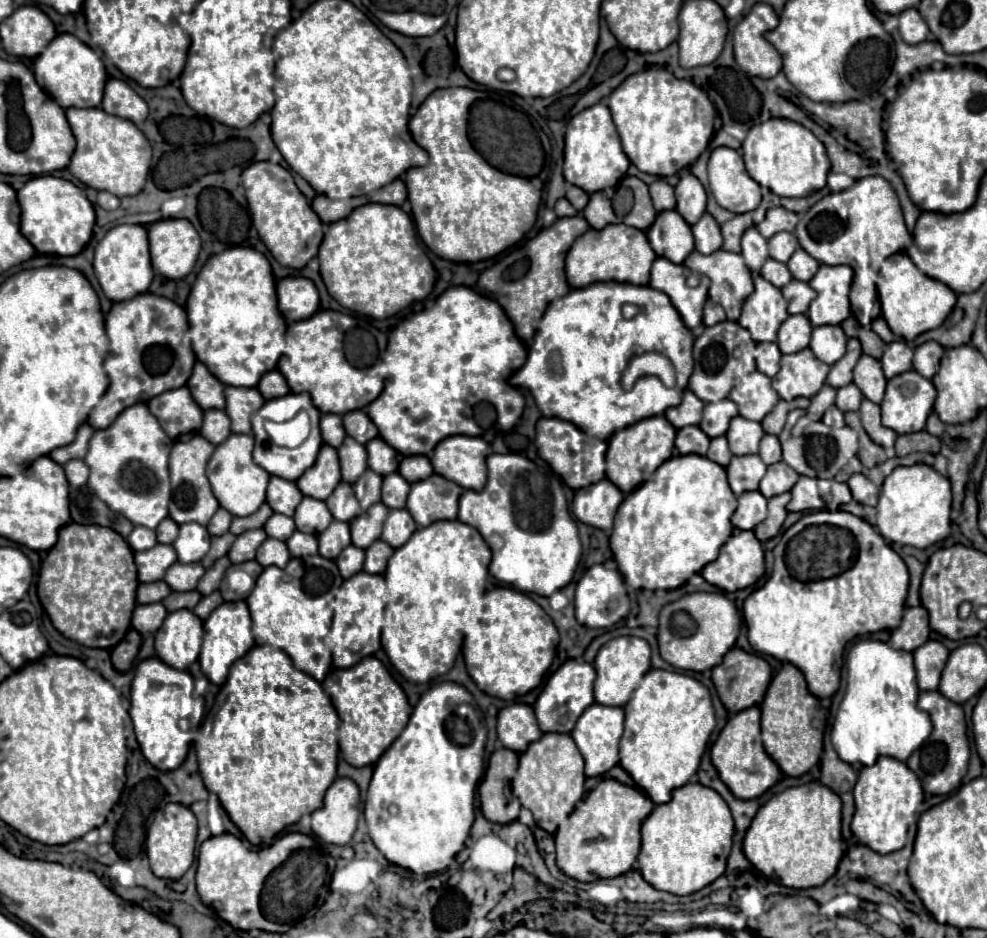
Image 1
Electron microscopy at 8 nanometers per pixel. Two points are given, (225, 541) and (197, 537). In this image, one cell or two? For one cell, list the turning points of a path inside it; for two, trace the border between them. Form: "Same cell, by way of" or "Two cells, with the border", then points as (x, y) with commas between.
Two cells, with the border (201, 562), (203, 560), (203, 557), (206, 556), (208, 550), (210, 549), (212, 536)

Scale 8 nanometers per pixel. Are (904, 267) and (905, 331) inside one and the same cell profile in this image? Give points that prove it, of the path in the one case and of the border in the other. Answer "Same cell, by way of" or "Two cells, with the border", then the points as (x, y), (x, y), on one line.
Same cell, by way of (911, 269), (889, 308)

